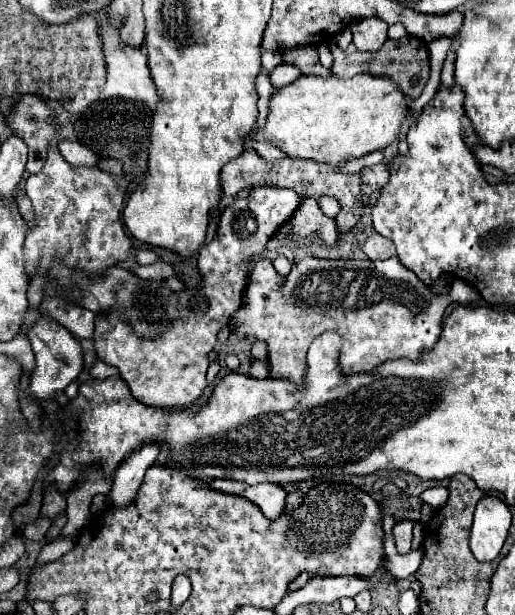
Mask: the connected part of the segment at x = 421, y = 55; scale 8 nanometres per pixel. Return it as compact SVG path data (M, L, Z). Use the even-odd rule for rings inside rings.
M411 35L401 37L401 39L387 39L387 43L383 45L381 51L360 52L346 55L337 45L333 47L332 41L330 51L333 57L333 65L331 72L341 78L351 78L357 74L369 75L389 75L391 79L395 79L399 83L399 87L403 91L407 91L407 95L411 99L417 99L429 79L429 51L427 45L421 39L415 39Z

